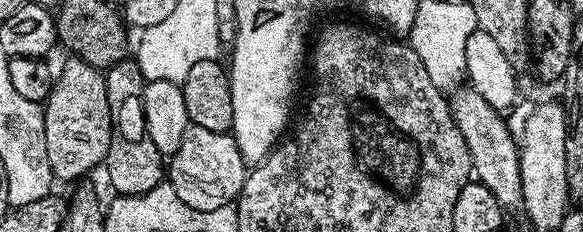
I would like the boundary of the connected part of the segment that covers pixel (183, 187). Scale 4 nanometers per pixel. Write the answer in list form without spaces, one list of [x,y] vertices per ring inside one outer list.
[[[192,124],[183,132],[183,144],[167,162],[167,181],[174,186],[179,199],[193,209],[215,210],[232,203],[241,195],[246,173],[247,164],[232,133],[210,132]]]

